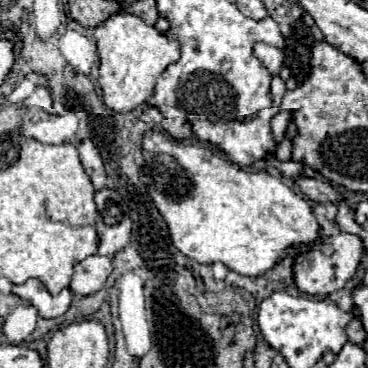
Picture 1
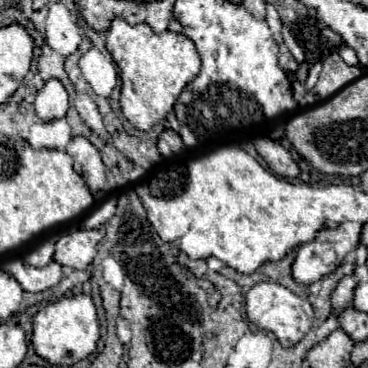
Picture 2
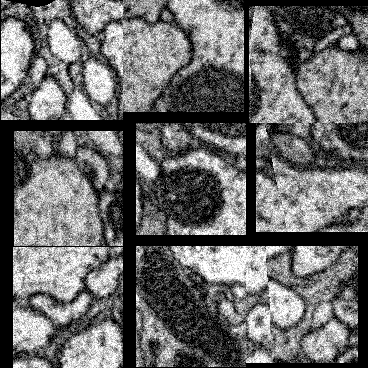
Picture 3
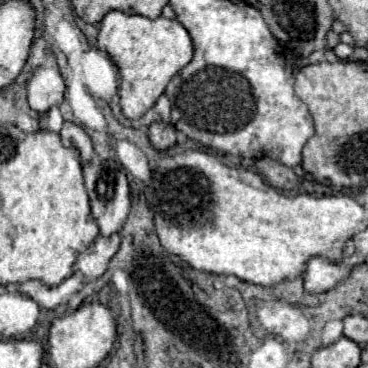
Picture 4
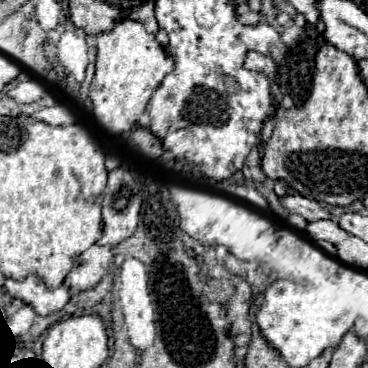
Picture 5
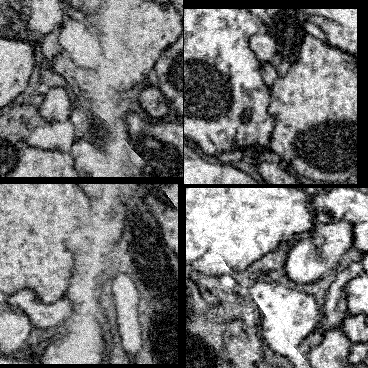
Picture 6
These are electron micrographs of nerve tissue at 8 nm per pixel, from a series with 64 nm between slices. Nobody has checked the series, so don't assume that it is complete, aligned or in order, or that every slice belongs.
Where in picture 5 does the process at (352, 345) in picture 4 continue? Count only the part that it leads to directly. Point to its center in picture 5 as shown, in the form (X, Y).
(345, 367)

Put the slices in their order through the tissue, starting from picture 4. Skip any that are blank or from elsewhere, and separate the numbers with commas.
4, 3, 2, 6, 1, 5

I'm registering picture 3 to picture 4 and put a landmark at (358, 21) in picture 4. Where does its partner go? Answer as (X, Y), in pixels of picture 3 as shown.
(361, 13)

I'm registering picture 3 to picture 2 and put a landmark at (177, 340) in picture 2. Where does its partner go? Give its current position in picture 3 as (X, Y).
(196, 362)

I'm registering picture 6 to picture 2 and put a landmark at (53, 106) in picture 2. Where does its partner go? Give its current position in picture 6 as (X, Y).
(56, 107)

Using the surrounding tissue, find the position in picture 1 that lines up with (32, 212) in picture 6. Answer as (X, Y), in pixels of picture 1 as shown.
(42, 200)

